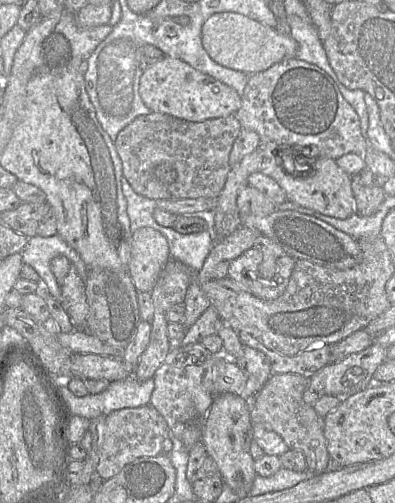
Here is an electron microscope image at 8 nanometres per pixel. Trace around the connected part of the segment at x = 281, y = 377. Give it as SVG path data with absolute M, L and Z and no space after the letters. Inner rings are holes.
M273 373L250 401L250 418L252 424L261 424L277 433L289 449L302 452L306 460L306 470L315 475L326 471L330 457L324 437L324 419L302 400L302 394L307 387L308 378L297 374Z

